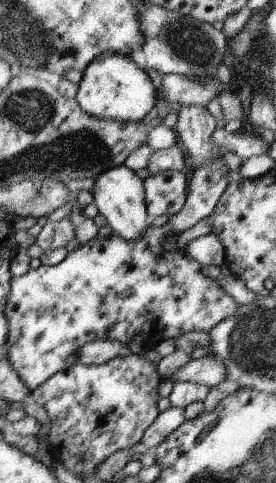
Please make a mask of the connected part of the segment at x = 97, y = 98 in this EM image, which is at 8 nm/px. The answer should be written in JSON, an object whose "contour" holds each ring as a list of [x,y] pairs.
{"contour":[[[102,54],[90,62],[77,85],[74,101],[83,114],[99,120],[138,123],[149,113],[156,99],[156,86],[129,56]]]}

